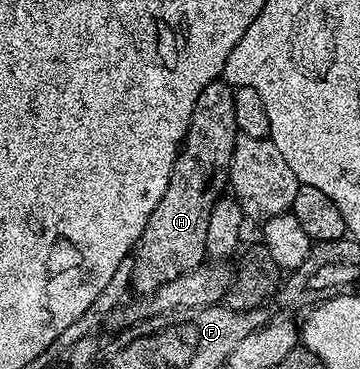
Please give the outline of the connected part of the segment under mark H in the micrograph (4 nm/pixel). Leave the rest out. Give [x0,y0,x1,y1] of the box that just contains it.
[132,81,238,296]

